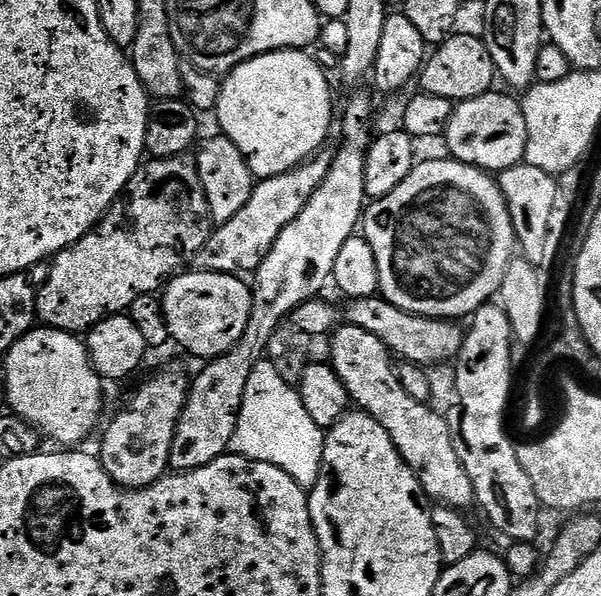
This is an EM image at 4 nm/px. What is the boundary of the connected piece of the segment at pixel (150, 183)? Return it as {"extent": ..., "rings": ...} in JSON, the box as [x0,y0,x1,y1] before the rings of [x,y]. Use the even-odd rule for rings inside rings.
{"extent":[36,156,213,335],"rings":[[[187,156],[145,160],[103,219],[86,236],[78,239],[78,243],[51,258],[47,266],[48,278],[44,285],[42,281],[36,294],[37,318],[49,329],[61,329],[73,335],[87,334],[107,317],[123,314],[134,299],[147,293],[155,294],[165,282],[177,276],[187,266],[184,264],[195,258],[213,228],[195,164]]]}

